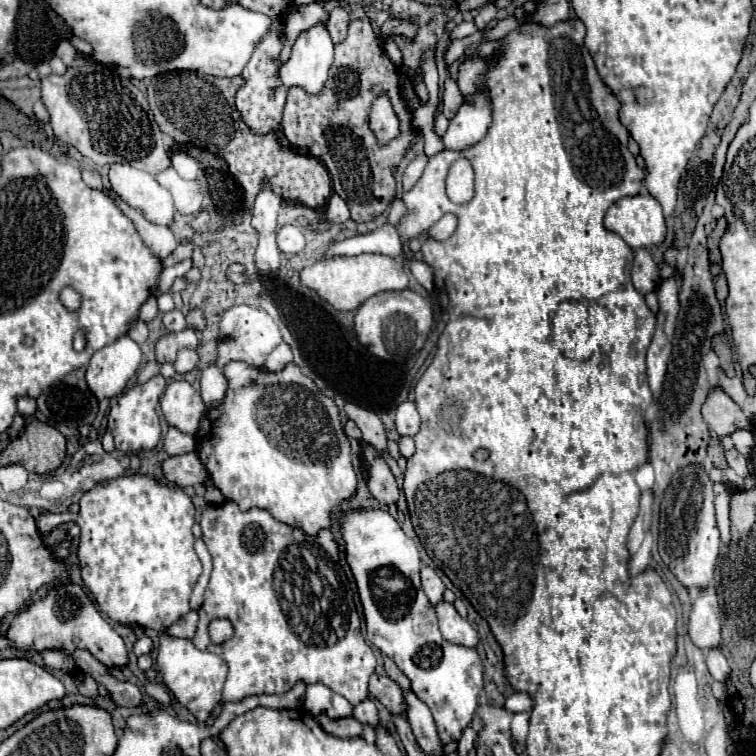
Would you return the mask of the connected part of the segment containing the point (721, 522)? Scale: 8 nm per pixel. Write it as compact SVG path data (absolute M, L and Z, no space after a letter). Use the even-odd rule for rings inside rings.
M724 491L720 495L716 495L716 521L718 521L718 529L720 529L720 537L722 543L728 545L730 541L730 519L728 519L728 501L730 501L730 493Z

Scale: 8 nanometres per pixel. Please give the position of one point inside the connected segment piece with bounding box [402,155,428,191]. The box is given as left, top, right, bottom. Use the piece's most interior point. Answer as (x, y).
(414, 170)

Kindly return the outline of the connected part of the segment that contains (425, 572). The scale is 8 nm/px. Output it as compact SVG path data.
M422 567L422 587L426 597L430 599L432 605L442 601L442 593L444 593L444 583L442 579L436 575L436 571L432 567Z

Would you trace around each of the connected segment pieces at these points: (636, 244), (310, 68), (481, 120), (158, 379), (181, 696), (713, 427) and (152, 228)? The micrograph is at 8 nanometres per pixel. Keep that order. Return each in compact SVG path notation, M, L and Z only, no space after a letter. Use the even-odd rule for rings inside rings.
M634 195L618 199L604 217L604 225L616 231L632 249L662 243L666 237L660 203L652 195Z
M314 25L296 39L290 59L280 67L280 79L284 85L302 87L308 95L318 95L328 79L332 57L334 43L328 31L324 25Z
M478 93L472 101L464 101L456 117L450 121L446 135L442 137L446 149L468 149L480 141L490 125L492 105L486 93Z
M162 375L152 377L146 383L134 383L120 397L112 399L108 415L108 433L112 433L116 449L130 453L140 449L154 449L160 441L160 419L156 415L156 405L166 391L166 379Z
M160 637L158 647L158 667L164 679L164 685L172 691L172 695L188 707L198 721L206 721L206 717L222 703L222 687L228 675L228 665L220 655L200 651L192 645L192 641L180 641L172 637Z
M714 387L710 391L708 399L702 405L702 415L704 415L710 431L716 433L718 437L730 435L732 429L736 429L736 427L750 425L750 419L744 415L744 411L720 387Z
M118 199L116 203L120 207L120 211L134 223L138 235L142 237L144 245L152 251L152 255L156 255L158 259L166 259L176 247L178 247L178 241L174 237L174 233L168 229L168 227L162 227L162 225L152 225L150 221L144 219L144 215L136 209L132 209L124 199Z

